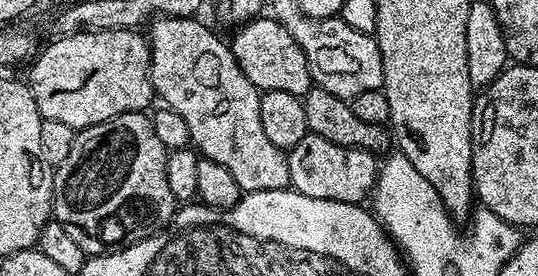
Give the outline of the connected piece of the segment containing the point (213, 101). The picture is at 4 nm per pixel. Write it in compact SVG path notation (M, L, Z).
M159 16L149 25L150 84L157 99L184 118L190 144L205 159L225 166L243 193L290 188L287 153L272 146L260 122L258 88L244 78L229 43L200 21L192 16Z

